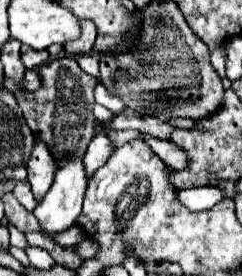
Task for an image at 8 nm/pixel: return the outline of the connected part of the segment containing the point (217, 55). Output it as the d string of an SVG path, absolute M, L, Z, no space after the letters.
M219 46L210 53L210 61L221 79L226 77L226 51L224 46Z

